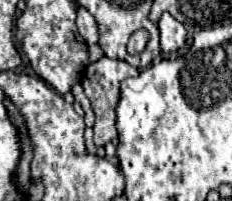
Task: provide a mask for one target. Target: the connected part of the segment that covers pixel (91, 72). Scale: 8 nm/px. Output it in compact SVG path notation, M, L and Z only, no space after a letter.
M105 56L85 70L81 84L85 88L85 94L97 118L93 126L97 146L105 146L107 142L117 138L115 108L119 104L119 88L125 78L131 78L137 74L139 74L137 68Z

